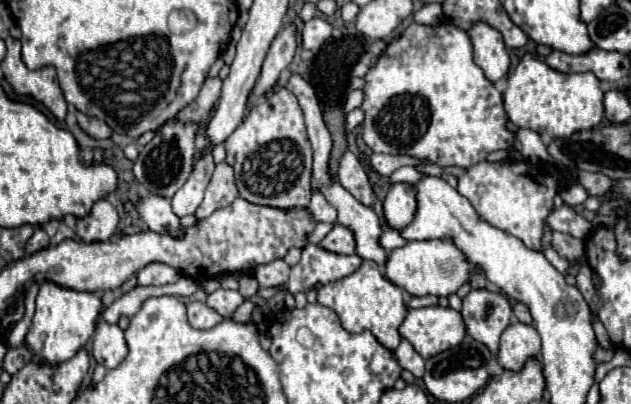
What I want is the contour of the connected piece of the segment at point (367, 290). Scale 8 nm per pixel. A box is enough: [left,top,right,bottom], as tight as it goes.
[318,261,406,351]

